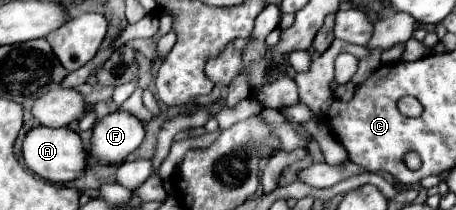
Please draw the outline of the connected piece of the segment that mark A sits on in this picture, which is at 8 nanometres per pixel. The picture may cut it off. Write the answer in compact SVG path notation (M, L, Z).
M32 128L22 142L22 158L30 172L48 180L48 182L68 182L68 180L50 180L50 178L78 178L86 166L86 152L82 140L70 128Z

